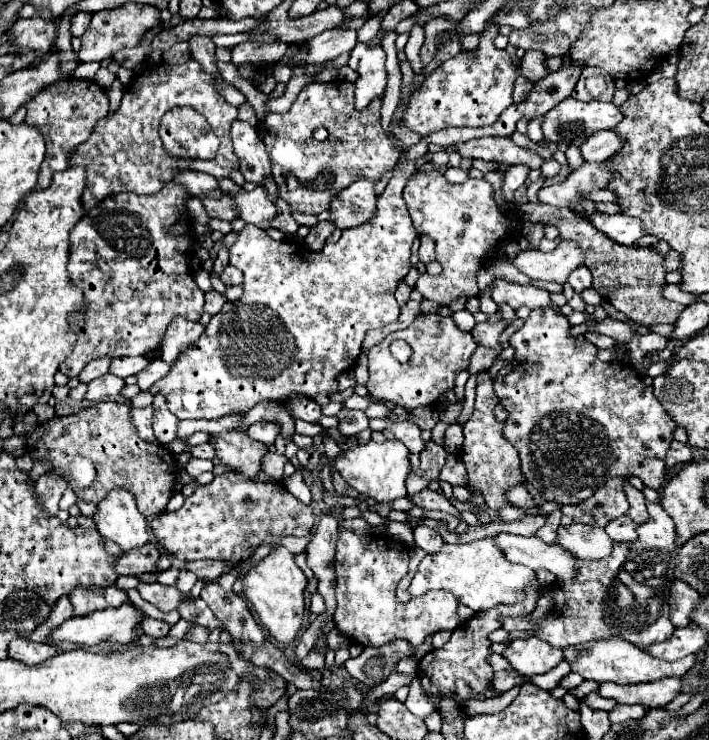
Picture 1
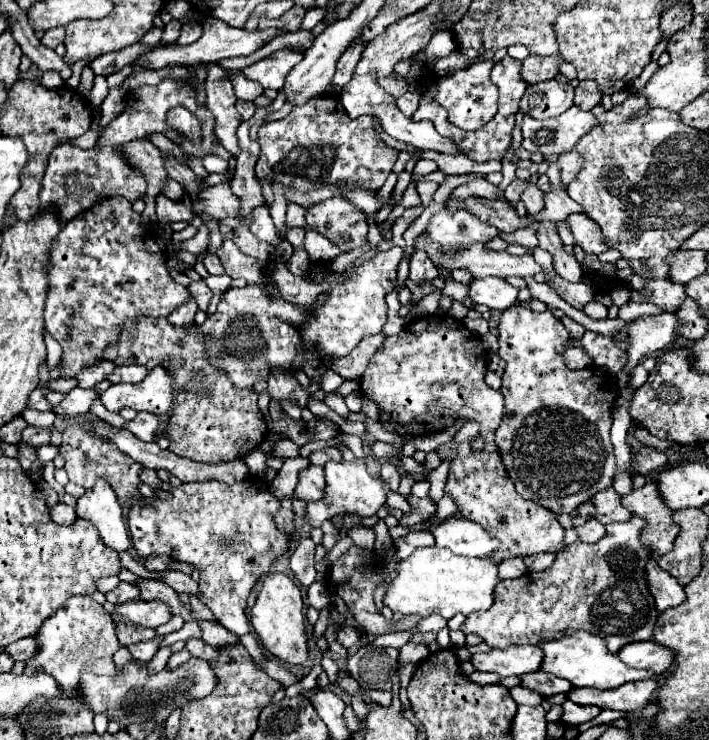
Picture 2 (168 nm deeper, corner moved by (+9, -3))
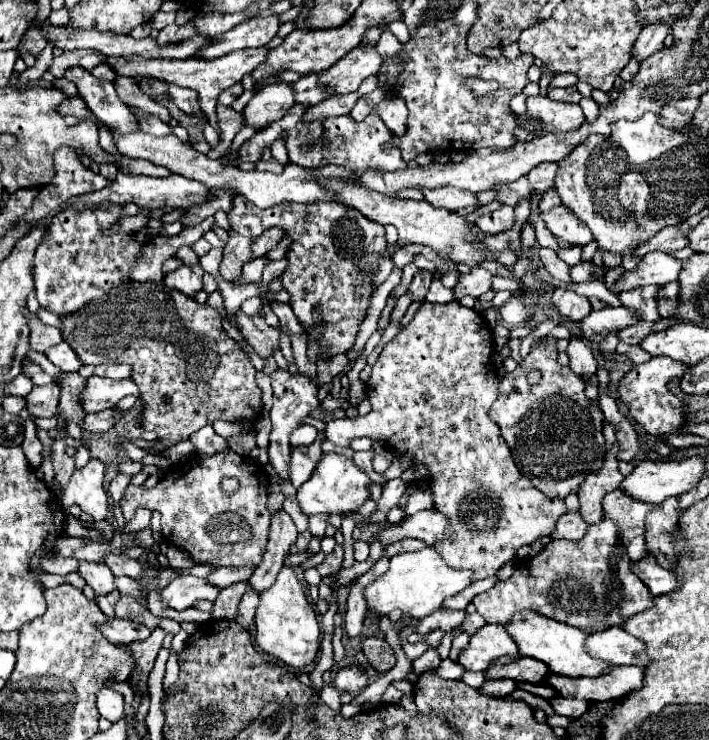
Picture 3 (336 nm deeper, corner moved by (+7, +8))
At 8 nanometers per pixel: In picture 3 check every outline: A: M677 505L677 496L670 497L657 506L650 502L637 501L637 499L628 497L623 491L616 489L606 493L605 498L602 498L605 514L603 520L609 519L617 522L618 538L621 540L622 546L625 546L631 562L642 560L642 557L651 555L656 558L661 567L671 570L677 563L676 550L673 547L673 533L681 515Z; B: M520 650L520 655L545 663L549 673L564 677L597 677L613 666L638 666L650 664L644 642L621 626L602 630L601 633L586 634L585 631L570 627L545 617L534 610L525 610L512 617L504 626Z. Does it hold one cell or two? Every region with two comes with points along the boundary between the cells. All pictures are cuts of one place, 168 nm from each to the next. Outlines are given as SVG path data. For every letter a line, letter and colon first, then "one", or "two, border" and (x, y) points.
A: two, border (657, 507), (644, 518), (644, 544), (649, 554)
B: two, border (587, 634), (584, 639), (585, 649), (593, 657), (609, 661), (613, 665)

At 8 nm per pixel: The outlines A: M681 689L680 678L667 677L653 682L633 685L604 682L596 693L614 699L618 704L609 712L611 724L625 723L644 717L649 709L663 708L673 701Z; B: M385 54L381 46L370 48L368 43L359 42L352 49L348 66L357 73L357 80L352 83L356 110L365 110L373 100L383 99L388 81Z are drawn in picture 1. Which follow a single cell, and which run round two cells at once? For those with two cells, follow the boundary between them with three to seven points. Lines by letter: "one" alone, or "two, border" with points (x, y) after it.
A: two, border (618, 704), (642, 704), (647, 709)
B: one

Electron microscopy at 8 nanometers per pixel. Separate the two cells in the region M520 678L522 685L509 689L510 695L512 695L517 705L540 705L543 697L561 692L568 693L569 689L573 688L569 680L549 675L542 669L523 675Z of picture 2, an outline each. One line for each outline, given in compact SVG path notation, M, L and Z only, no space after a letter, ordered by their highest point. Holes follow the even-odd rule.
M540 669L537 672L523 675L521 678L521 686L529 688L541 694L542 697L552 696L553 694L568 693L572 689L572 683L565 678L549 675L548 672Z
M514 686L509 691L517 705L540 705L542 702L543 697L541 694L524 686Z

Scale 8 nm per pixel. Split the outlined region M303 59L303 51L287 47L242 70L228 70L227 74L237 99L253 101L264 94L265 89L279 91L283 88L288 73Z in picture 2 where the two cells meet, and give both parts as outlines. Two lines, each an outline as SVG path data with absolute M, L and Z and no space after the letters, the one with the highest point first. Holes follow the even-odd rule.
M287 47L277 50L258 62L242 69L249 80L260 82L264 89L279 91L283 88L288 73L304 59L303 51Z
M231 69L227 71L232 87L235 89L237 99L253 101L261 94L264 94L264 86L256 80L249 80L241 69Z

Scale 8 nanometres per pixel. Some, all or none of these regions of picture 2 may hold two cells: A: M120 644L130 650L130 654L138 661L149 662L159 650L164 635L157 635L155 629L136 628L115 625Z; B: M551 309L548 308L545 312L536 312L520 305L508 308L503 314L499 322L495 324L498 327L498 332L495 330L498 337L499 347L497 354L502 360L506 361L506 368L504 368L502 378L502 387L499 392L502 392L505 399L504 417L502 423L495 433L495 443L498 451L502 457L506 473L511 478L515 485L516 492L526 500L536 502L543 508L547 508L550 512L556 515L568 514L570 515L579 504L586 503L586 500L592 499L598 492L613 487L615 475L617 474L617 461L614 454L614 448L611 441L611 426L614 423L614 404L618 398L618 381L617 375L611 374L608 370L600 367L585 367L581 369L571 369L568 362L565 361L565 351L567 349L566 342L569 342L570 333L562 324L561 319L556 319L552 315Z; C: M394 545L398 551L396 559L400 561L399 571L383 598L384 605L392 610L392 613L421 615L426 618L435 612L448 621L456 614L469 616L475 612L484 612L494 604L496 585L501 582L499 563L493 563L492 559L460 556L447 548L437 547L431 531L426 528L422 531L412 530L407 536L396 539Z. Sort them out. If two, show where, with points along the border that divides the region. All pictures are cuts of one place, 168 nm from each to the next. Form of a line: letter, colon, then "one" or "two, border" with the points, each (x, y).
A: two, border (156, 636), (151, 639), (131, 643), (127, 647)
B: one
C: two, border (434, 545), (420, 546), (400, 561)

